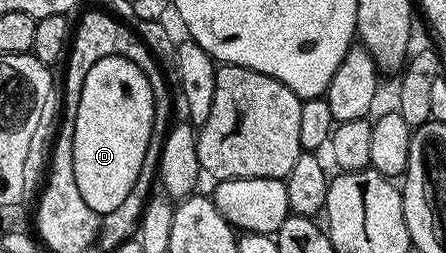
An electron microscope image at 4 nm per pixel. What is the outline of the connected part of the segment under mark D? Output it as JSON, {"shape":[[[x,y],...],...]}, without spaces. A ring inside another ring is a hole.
{"shape":[[[112,56],[102,58],[88,71],[76,115],[72,154],[77,155],[74,160],[76,186],[80,190],[80,196],[86,196],[86,200],[90,200],[92,211],[105,214],[116,210],[120,201],[129,194],[130,184],[137,180],[138,164],[142,164],[142,152],[146,152],[146,132],[150,132],[152,117],[152,86],[148,86],[148,78],[144,78],[140,66],[123,56]]]}

